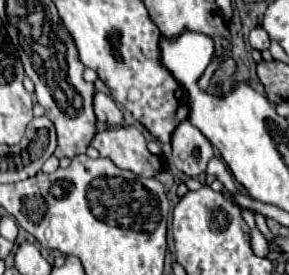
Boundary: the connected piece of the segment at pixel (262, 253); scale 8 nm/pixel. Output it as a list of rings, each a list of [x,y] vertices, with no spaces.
[[[252,229],[252,251],[258,257],[268,257],[268,243],[264,239],[264,235],[258,229]]]

